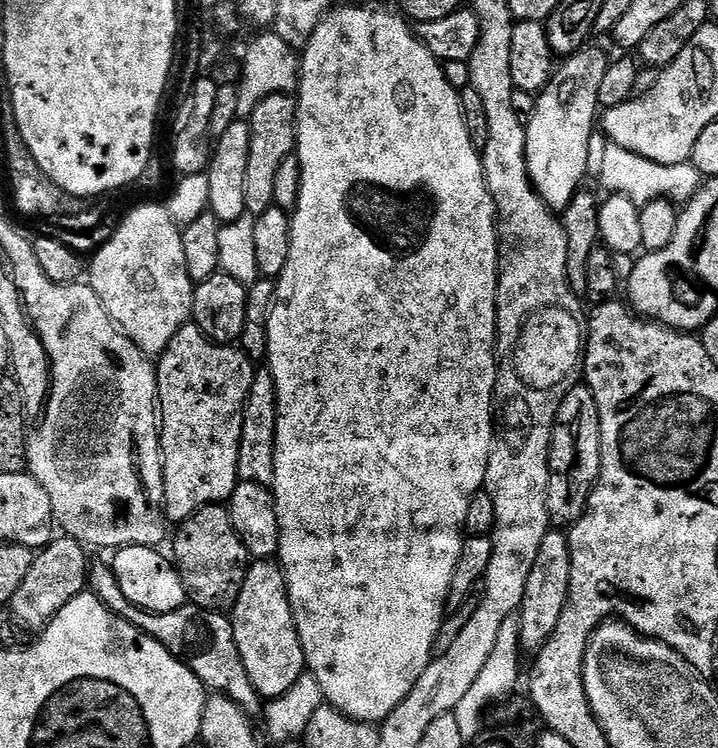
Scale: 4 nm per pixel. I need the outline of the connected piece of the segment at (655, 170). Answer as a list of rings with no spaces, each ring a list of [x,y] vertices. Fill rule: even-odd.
[[[611,142],[605,143],[604,153],[600,156],[600,184],[605,193],[613,196],[625,196],[630,202],[643,206],[655,200],[671,200],[677,206],[683,206],[694,198],[700,189],[702,177],[699,170],[690,162],[687,164],[659,164],[642,158],[630,150]]]

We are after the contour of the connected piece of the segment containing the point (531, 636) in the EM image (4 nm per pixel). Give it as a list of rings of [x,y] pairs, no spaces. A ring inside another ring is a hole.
[[[550,530],[538,546],[538,558],[534,558],[534,566],[530,569],[530,578],[526,578],[526,594],[520,603],[518,613],[520,647],[525,653],[540,652],[542,646],[546,646],[550,634],[554,634],[554,626],[558,626],[558,618],[562,618],[562,610],[566,610],[566,602],[570,594],[571,573],[572,559],[570,558],[568,532]]]

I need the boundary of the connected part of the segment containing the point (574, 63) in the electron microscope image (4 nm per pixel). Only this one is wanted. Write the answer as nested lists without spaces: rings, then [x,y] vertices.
[[[585,46],[574,55],[567,57],[555,69],[548,85],[536,96],[536,109],[531,118],[526,121],[526,162],[532,186],[539,196],[548,203],[553,212],[560,214],[581,189],[584,175],[588,172],[588,151],[592,148],[592,127],[597,127],[599,90],[606,76],[610,57],[600,48]]]

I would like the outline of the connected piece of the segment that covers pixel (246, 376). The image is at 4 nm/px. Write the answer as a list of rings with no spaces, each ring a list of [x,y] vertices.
[[[189,322],[180,328],[170,346],[159,357],[156,369],[161,456],[164,457],[165,516],[171,523],[181,524],[206,505],[230,500],[240,482],[237,466],[242,418],[256,366],[242,348],[215,343],[194,322]]]

